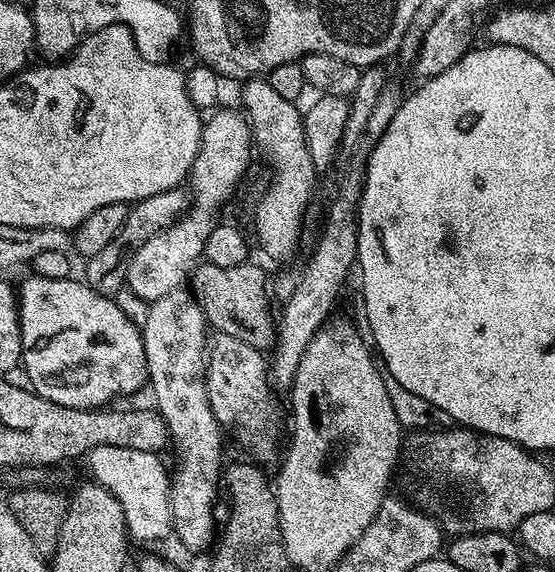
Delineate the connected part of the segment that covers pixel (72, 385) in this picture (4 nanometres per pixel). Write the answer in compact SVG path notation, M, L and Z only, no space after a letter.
M28 276L29 279L23 286L18 286L17 298L20 321L20 339L23 341L21 369L27 372L26 384L39 397L49 399L53 403L61 406L73 407L74 409L93 409L103 407L108 404L110 397L119 397L122 393L135 393L139 388L144 388L147 381L147 364L145 363L145 347L143 346L143 334L140 326L132 321L126 314L122 304L115 302L113 298L106 297L103 293L98 293L95 289L90 289L83 281L75 281L71 277L53 279L52 277Z

